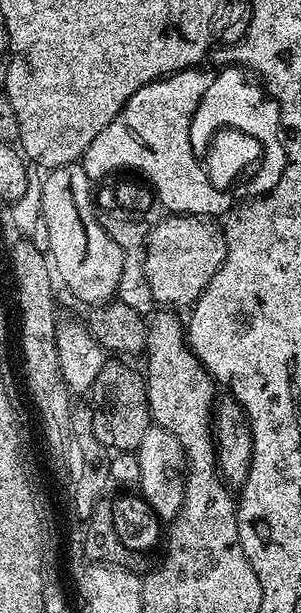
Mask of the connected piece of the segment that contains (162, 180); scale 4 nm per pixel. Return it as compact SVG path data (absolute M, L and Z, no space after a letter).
M203 69L178 70L133 92L121 112L109 120L101 132L97 132L93 144L89 144L83 154L81 164L88 176L92 180L99 180L118 170L136 170L151 181L164 211L222 219L232 209L232 195L210 183L200 159L189 144L190 121L213 77L212 71Z

